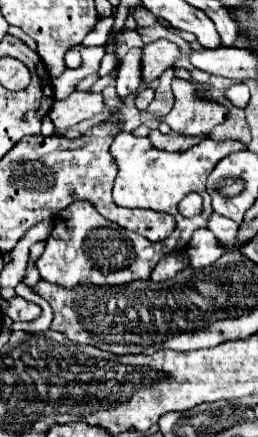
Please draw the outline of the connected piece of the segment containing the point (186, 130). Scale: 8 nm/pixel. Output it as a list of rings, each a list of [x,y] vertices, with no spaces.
[[[173,78],[173,94],[173,110],[166,116],[157,118],[158,121],[169,124],[173,132],[179,132],[183,136],[207,136],[213,126],[227,118],[227,110],[221,104],[199,98],[195,94],[195,88],[183,78]]]

